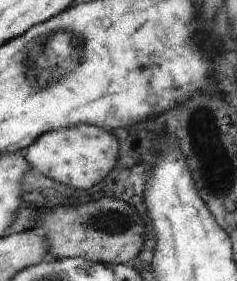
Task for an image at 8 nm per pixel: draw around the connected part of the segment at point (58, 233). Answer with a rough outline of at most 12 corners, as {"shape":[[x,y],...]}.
{"shape":[[125,201],[57,207],[53,259],[127,265],[147,221]]}

